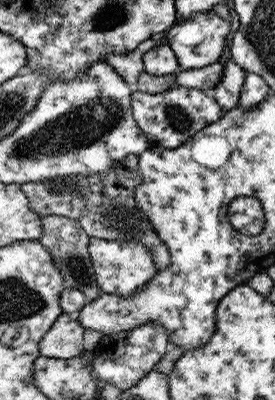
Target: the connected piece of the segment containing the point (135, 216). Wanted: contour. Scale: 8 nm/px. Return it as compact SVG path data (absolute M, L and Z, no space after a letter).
M117 162L104 174L70 174L63 178L23 183L20 187L30 202L28 206L42 216L55 214L72 218L79 222L90 237L105 240L131 238L139 241L150 250L158 269L167 268L172 262L167 245L157 236L156 229L137 206L136 186L141 184L141 181L139 170L126 167L123 162Z

